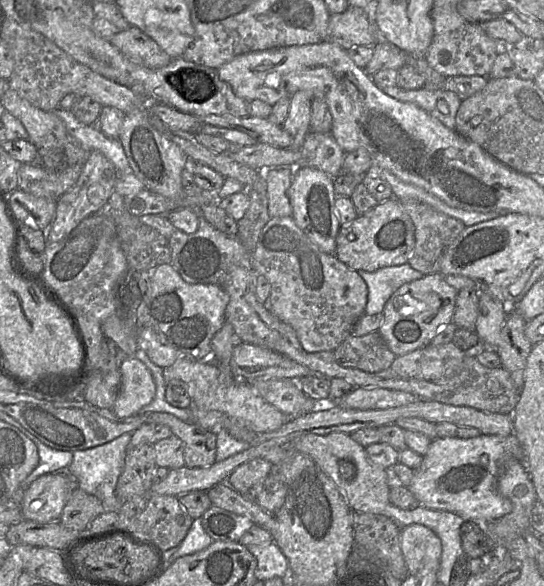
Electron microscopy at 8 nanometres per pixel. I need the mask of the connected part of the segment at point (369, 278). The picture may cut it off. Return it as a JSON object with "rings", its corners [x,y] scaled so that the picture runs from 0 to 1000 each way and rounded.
{"rings":[[[750,449],[732,454],[704,456],[686,464],[656,462],[675,488],[671,536],[700,536],[717,505],[741,485],[779,471]]]}

